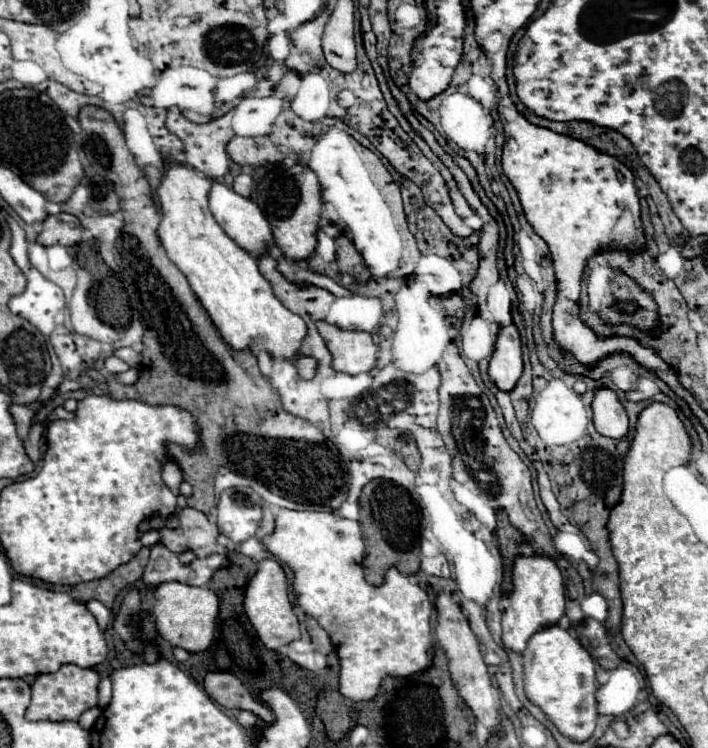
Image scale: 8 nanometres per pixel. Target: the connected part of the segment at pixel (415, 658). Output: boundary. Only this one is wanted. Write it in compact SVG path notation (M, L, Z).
M280 509L280 513L276 515L276 529L272 535L264 537L264 545L266 549L274 555L276 561L280 561L284 567L288 567L292 571L292 591L296 595L296 605L310 617L314 617L318 621L318 625L330 635L334 647L336 647L336 653L340 657L340 677L338 677L338 683L340 683L340 693L352 701L368 701L368 699L374 699L380 691L380 683L382 679L386 677L410 677L414 673L420 673L424 671L428 665L430 665L430 657L428 657L428 649L432 645L432 629L430 629L430 615L432 615L432 603L428 599L428 595L416 585L412 583L412 579L404 573L400 573L396 567L390 567L386 571L386 577L384 577L384 583L382 585L370 585L366 579L364 579L364 573L362 573L362 537L360 537L360 525L358 521L350 521L350 519L344 519L344 517L338 517L334 515L332 511L292 511L292 509Z

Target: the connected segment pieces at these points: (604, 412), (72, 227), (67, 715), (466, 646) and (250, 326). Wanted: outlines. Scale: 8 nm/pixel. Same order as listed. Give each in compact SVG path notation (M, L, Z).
M606 385L598 387L594 391L594 425L600 435L612 437L612 439L622 439L628 435L628 415L626 409L618 397L618 393Z
M58 213L48 215L42 223L42 231L38 235L40 245L76 245L82 239L82 223L76 215L70 213Z
M62 665L56 673L38 675L32 683L32 701L26 709L28 721L78 721L80 715L98 701L100 675L94 669L82 669L78 665Z
M440 591L438 597L436 597L436 611L438 611L438 617L436 617L436 637L448 657L448 669L450 669L450 675L452 675L452 681L456 685L456 689L460 691L460 697L468 703L468 707L474 711L476 719L480 723L484 723L488 727L488 731L496 731L498 729L498 713L502 709L500 705L500 691L494 687L492 683L492 677L488 673L488 665L484 663L484 657L482 657L482 649L480 649L480 643L476 639L476 635L472 633L460 605L454 603L454 599Z
M166 163L156 187L162 207L162 223L158 229L160 243L164 245L170 261L186 275L192 291L198 295L210 319L232 349L250 349L254 355L266 351L274 357L292 361L302 379L314 379L318 359L300 351L308 333L304 319L280 303L270 281L260 273L256 259L238 247L216 223L208 209L210 189L210 177L200 175L184 163Z

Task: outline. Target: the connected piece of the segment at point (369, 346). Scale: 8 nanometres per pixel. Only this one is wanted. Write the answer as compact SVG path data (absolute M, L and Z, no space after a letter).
M326 321L316 323L326 347L332 353L332 367L340 373L358 375L376 365L376 345L370 333L344 331Z

